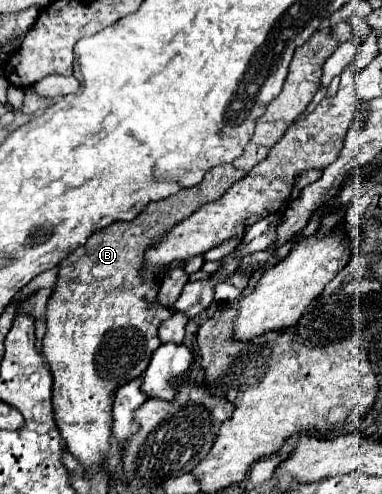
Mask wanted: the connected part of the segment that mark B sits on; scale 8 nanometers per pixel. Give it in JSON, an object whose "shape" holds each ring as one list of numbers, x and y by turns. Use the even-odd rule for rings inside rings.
{"shape":[[317,30,303,46,295,50,295,56,289,66,289,76,283,84,283,92,267,106,265,114,257,120,255,134,251,136,247,148,243,154,223,166,211,168,203,182,193,186,193,188,183,188,175,196,157,200,147,204,143,214,139,214,131,222,113,222,101,230,95,230,83,246,77,250,69,252,61,264,59,264,59,274,57,274,57,284,55,290,47,302,47,332,43,336,43,356,51,368,53,374,53,416,55,424,67,444,67,452,75,456,75,460,83,466,85,478,93,478,103,464,111,458,111,426,113,426,113,400,115,392,119,390,121,384,131,382,143,374,147,368,151,354,161,346,161,340,157,336,157,328,175,314,173,308,165,308,157,302,157,292,159,292,159,280,145,276,141,270,143,264,143,250,147,248,149,242,155,242,161,234,171,230,177,222,183,218,191,216,197,208,201,208,205,202,219,200,235,182,239,182,255,164,259,164,263,158,267,158,269,150,283,138,285,130,305,112,307,104,313,100,313,94,321,86,321,74,323,74,323,64,325,60,339,48,339,42,335,34]]}

